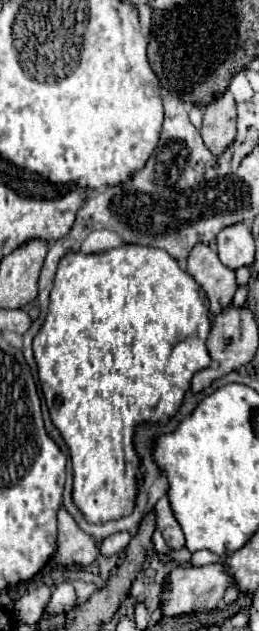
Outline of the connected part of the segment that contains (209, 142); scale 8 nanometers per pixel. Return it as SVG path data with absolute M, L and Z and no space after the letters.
M229 91L203 109L201 137L205 147L213 155L221 155L233 143L235 117L237 117L237 107Z

